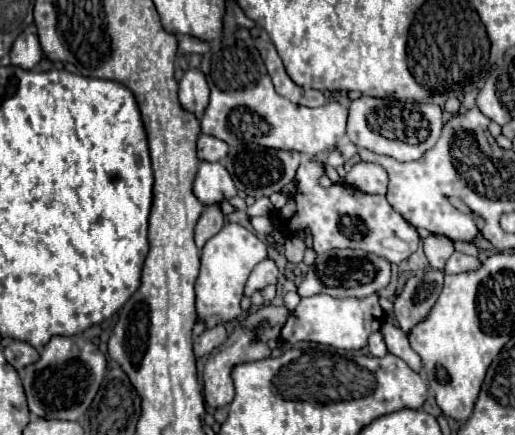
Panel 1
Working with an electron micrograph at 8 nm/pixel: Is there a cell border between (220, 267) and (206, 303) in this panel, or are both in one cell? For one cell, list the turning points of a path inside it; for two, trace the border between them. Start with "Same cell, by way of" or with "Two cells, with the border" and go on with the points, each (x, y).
Same cell, by way of (215, 295)

